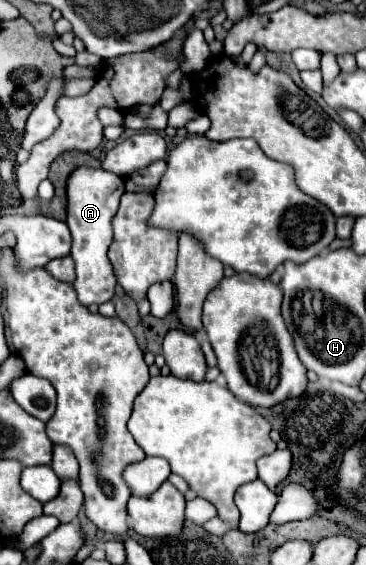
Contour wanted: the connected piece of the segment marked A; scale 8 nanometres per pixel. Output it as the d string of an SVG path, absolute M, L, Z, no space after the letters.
M79 167L71 173L67 181L67 225L73 235L73 249L71 257L75 261L75 281L73 287L77 291L77 297L83 305L91 303L105 303L113 297L117 279L113 275L111 261L107 257L107 249L113 241L113 227L111 221L119 207L119 197L125 193L125 181L117 175L111 175L103 169L91 169L91 167Z

